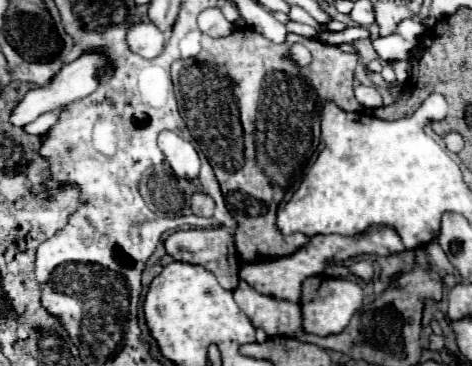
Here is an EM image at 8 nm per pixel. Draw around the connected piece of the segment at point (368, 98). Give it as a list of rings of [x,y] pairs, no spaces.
[[[357,85],[355,87],[355,99],[365,107],[365,109],[377,109],[381,107],[381,95],[375,87],[365,87],[365,85]]]

